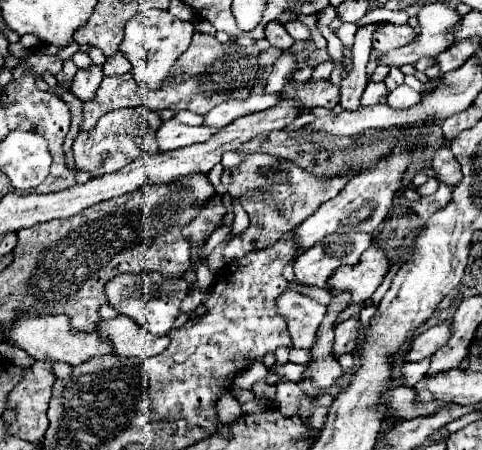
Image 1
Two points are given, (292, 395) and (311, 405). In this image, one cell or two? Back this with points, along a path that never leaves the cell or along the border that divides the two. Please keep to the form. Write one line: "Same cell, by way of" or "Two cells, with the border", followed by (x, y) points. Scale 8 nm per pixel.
Same cell, by way of (302, 399)

